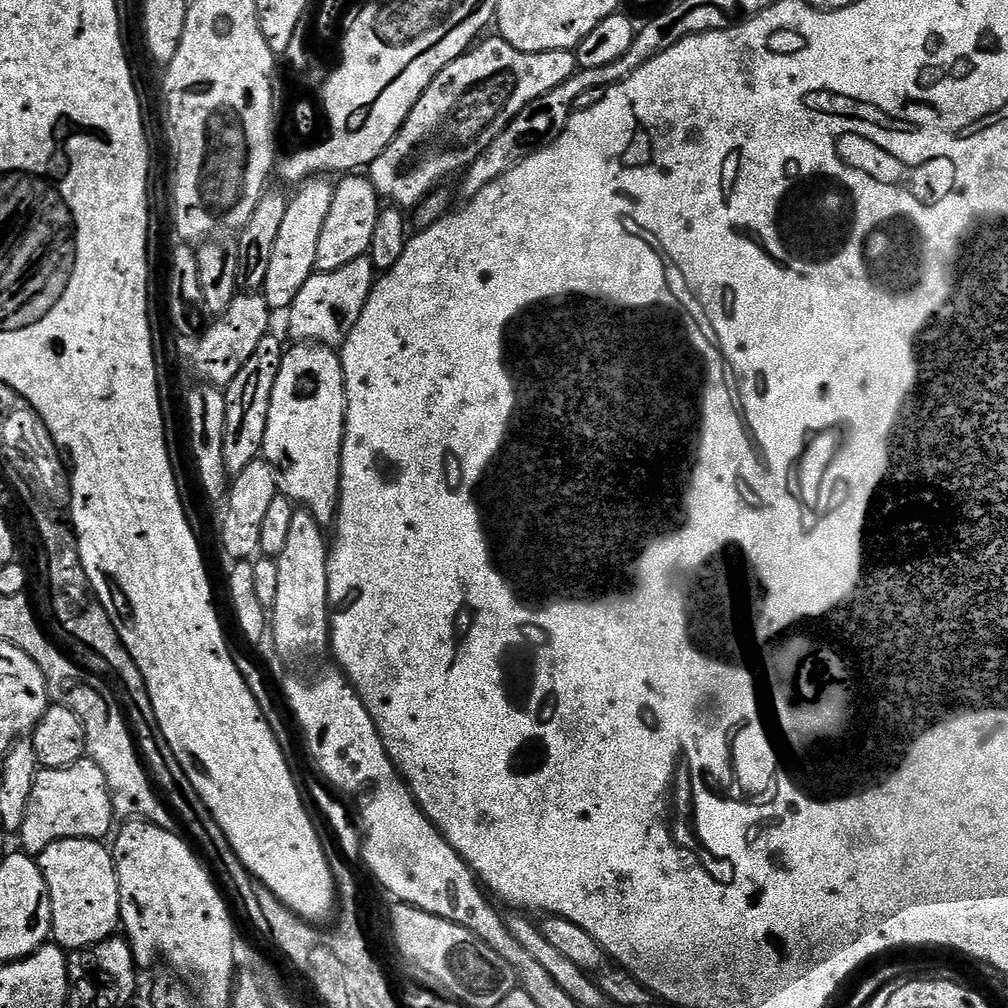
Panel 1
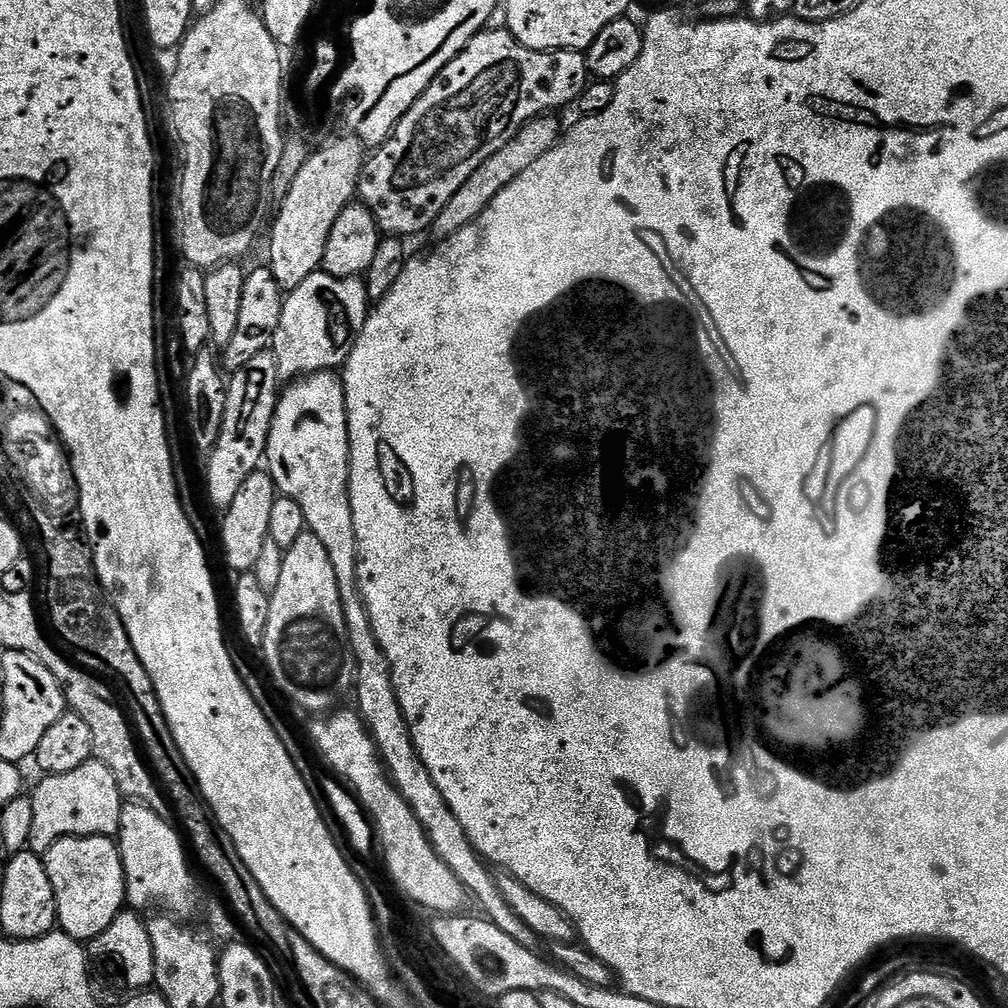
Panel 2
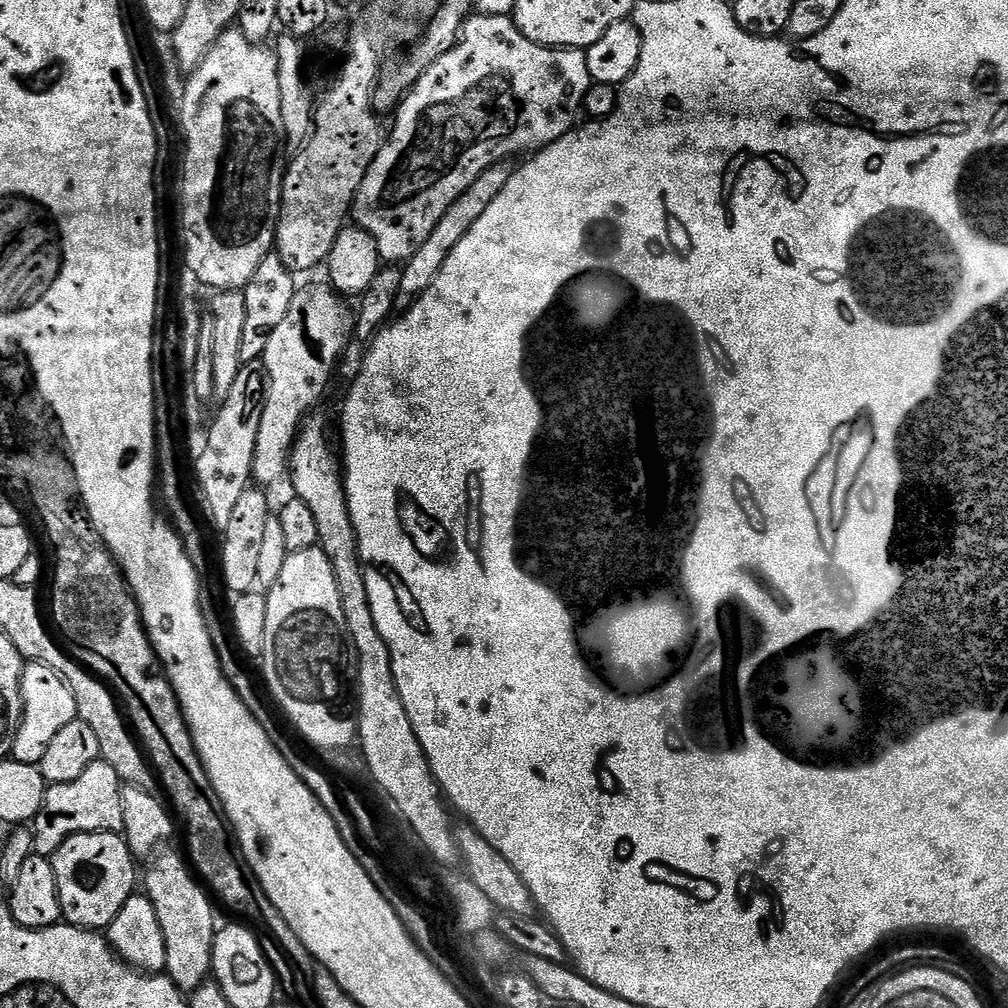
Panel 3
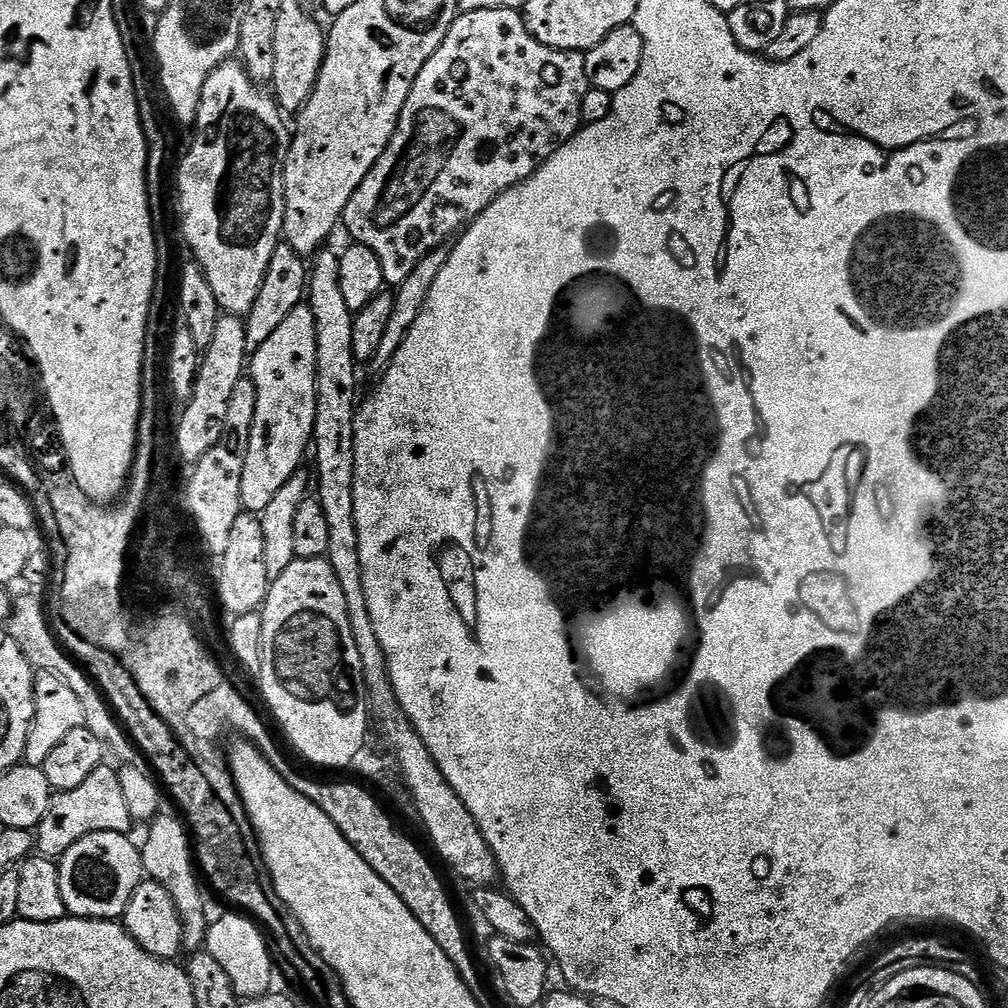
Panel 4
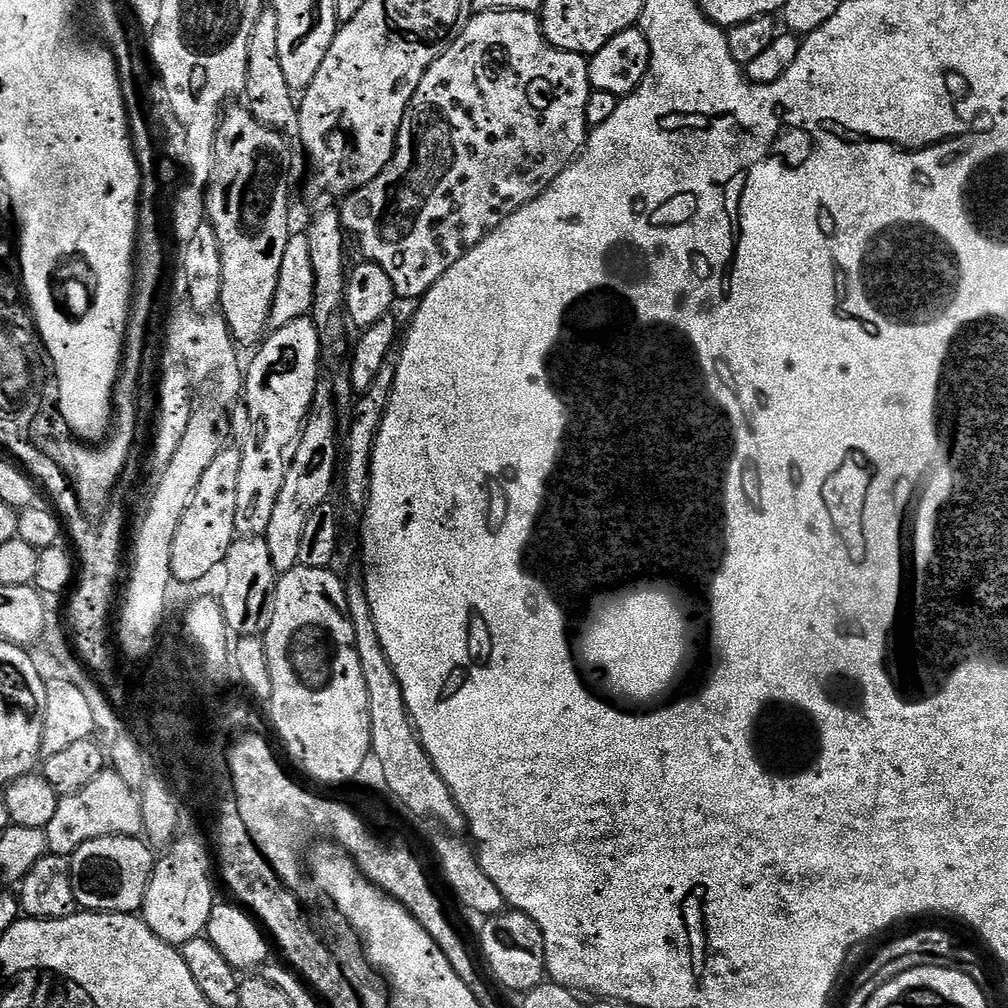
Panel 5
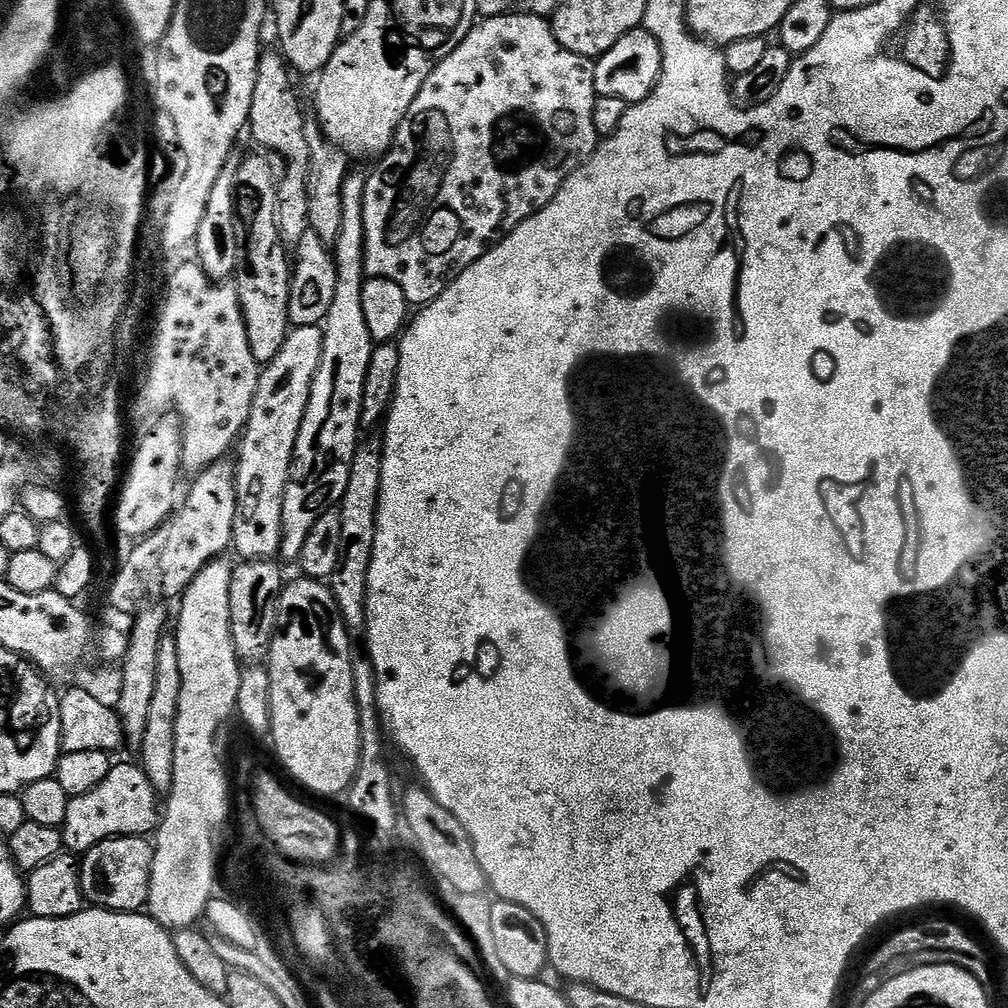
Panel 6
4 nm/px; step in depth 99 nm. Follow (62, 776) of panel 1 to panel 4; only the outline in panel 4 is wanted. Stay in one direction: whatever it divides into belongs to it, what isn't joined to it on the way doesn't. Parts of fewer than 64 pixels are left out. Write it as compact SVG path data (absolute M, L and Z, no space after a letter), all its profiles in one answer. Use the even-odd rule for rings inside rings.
M101 766L82 782L82 786L74 786L74 790L56 792L50 806L42 818L42 822L34 830L34 848L39 855L59 858L74 846L86 834L95 832L131 833L134 821L126 806L126 798L122 795L122 782L119 771L114 767Z

